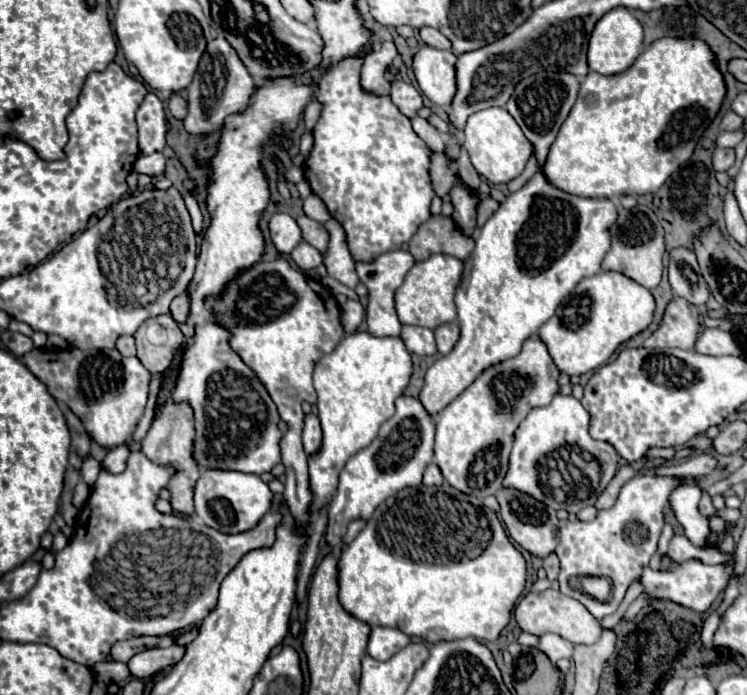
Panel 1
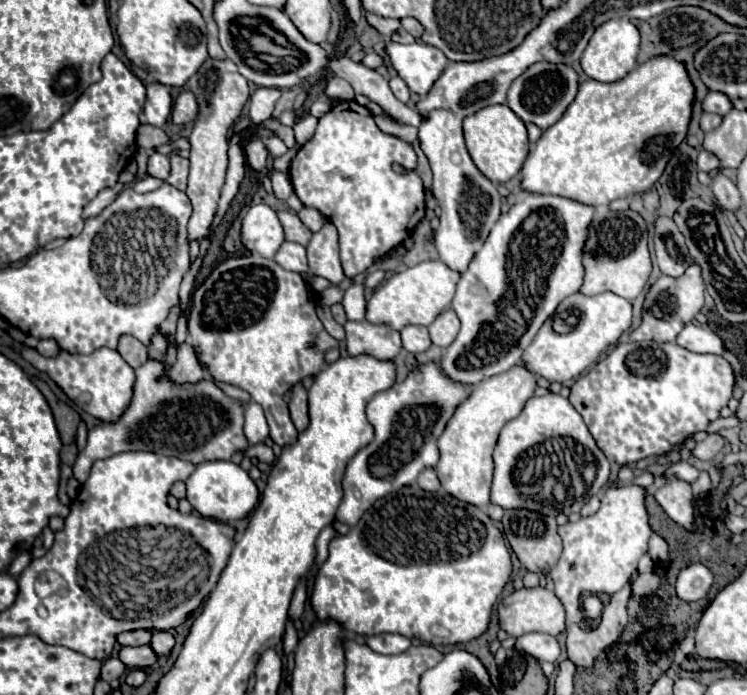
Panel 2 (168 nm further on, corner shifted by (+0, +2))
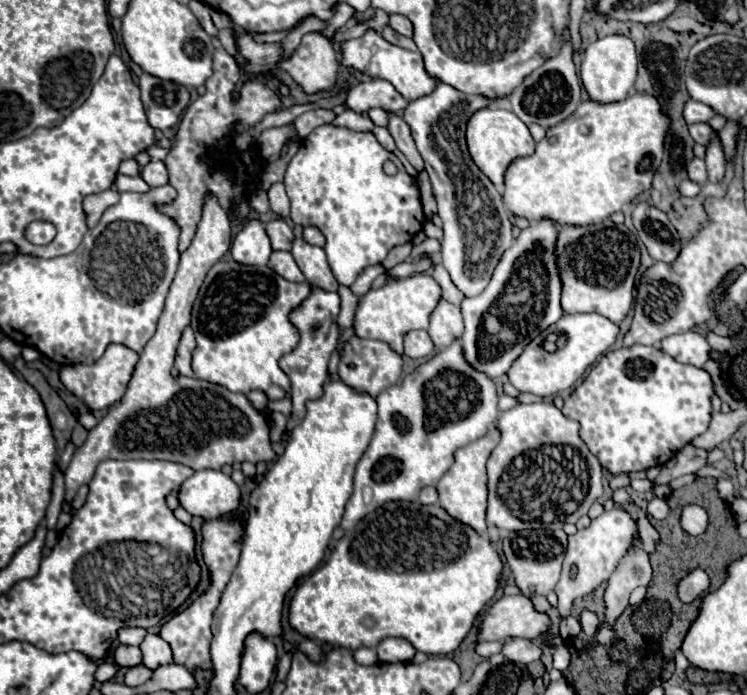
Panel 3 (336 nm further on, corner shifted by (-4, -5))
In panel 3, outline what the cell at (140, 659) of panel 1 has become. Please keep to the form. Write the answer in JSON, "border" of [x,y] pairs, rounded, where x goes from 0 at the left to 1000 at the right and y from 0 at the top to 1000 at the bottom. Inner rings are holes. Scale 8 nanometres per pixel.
{"border":[[[159,929],[154,935],[154,953],[165,961],[178,961],[191,953],[191,941],[183,929]]]}

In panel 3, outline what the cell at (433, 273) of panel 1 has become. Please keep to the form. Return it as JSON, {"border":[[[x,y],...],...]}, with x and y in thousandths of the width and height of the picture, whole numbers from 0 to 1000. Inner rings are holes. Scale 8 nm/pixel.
{"border":[[[556,394],[548,400],[518,403],[507,417],[494,417],[478,440],[475,449],[475,481],[483,486],[515,489],[529,506],[539,509],[539,483],[548,475],[572,475],[574,455],[590,432],[590,412],[574,394]]]}

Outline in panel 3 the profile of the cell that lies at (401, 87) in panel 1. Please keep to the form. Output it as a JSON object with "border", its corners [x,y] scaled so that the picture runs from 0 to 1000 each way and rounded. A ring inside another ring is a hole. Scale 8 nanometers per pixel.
{"border":[[[518,115],[483,118],[465,138],[465,153],[478,164],[491,161],[494,155],[513,155],[513,158],[521,158],[521,161],[539,161],[545,155],[545,150],[548,147]]]}

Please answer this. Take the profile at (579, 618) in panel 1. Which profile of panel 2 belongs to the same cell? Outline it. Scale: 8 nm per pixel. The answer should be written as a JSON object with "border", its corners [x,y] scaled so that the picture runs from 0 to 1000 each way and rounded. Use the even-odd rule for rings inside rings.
{"border":[[[730,845],[687,850],[668,868],[665,882],[668,882],[668,902],[687,917],[695,917],[711,908],[735,911],[735,914],[748,914],[756,908],[756,876],[751,865],[743,859],[743,853]]]}

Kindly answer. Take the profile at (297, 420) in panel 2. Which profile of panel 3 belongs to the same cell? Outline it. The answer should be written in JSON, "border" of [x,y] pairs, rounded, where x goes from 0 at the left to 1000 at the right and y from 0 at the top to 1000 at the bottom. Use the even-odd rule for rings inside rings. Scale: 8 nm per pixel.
{"border":[[[416,414],[416,423],[403,437],[403,443],[390,449],[390,460],[400,472],[403,489],[400,489],[400,495],[398,495],[398,501],[392,506],[382,509],[373,518],[376,529],[390,544],[390,578],[392,578],[392,590],[390,590],[387,607],[384,607],[382,622],[376,629],[378,636],[387,635],[390,622],[406,604],[406,599],[408,599],[408,578],[414,573],[430,570],[430,558],[432,558],[432,553],[438,547],[440,512],[443,512],[443,506],[446,506],[446,501],[451,498],[451,489],[454,489],[454,472],[451,472],[454,443],[456,443],[454,423],[435,420],[430,414]]]}

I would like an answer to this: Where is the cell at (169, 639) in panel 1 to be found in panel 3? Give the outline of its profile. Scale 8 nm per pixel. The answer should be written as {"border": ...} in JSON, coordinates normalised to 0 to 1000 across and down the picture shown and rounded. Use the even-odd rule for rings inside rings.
{"border":[[[162,904],[159,909],[159,924],[162,927],[175,927],[175,929],[186,929],[194,918],[194,906],[191,904]]]}

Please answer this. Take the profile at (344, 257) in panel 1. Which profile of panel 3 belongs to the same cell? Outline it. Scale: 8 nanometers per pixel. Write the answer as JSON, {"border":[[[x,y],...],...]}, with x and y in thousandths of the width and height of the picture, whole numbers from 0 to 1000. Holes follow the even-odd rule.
{"border":[[[395,331],[395,348],[392,348],[390,365],[392,365],[398,383],[403,386],[403,391],[408,394],[414,409],[419,409],[430,417],[438,417],[438,420],[451,420],[454,406],[448,403],[448,397],[443,391],[435,360],[427,354],[411,351],[403,342],[403,331]]]}

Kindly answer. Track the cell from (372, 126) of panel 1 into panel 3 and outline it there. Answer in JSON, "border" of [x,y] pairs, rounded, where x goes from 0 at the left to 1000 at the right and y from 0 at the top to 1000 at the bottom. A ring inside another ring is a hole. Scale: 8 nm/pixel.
{"border":[[[435,178],[422,184],[406,201],[406,210],[408,216],[403,216],[400,210],[400,219],[387,233],[382,250],[382,271],[390,288],[390,314],[403,325],[424,325],[435,337],[435,363],[440,383],[454,409],[470,412],[491,383],[510,380],[518,371],[521,360],[550,348],[553,340],[566,331],[572,314],[566,308],[561,271],[556,265],[556,256],[548,253],[539,242],[537,230],[526,219],[515,216],[497,190],[475,190],[467,184]],[[515,230],[531,236],[529,253],[518,253],[513,247]]]}

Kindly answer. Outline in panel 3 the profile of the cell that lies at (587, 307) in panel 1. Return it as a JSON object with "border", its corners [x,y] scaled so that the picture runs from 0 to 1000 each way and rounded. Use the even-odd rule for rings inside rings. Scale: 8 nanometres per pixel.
{"border":[[[799,449],[756,452],[738,472],[732,472],[727,483],[716,486],[708,495],[708,501],[703,501],[703,506],[687,521],[687,529],[681,529],[679,541],[695,564],[711,564],[711,567],[735,573],[746,564],[762,561],[783,538],[783,532],[791,524],[797,524],[799,515],[807,512],[818,501],[818,495],[826,489],[826,481],[829,481],[829,469]],[[735,481],[746,481],[746,492],[751,492],[738,506],[727,501],[727,492]]]}

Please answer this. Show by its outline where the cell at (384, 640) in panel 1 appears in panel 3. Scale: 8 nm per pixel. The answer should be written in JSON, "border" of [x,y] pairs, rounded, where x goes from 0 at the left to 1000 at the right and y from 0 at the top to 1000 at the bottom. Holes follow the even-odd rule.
{"border":[[[515,918],[505,929],[505,944],[510,953],[518,953],[518,955],[548,953],[556,944],[556,932],[539,918]]]}

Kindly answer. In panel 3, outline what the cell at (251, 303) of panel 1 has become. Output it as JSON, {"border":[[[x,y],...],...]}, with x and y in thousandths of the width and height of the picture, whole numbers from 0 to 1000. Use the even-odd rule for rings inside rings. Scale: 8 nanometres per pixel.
{"border":[[[293,374],[285,380],[269,409],[256,449],[256,472],[264,486],[264,501],[258,506],[261,541],[285,553],[296,553],[309,564],[333,567],[339,561],[349,561],[360,576],[382,573],[390,561],[390,547],[376,532],[373,518],[400,492],[400,475],[390,463],[387,452],[400,443],[414,423],[416,412],[411,406],[387,406],[360,383],[328,383],[315,374]]]}

